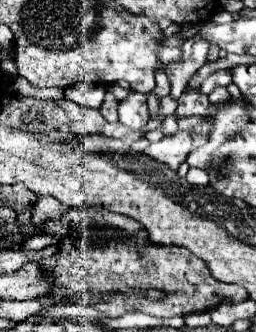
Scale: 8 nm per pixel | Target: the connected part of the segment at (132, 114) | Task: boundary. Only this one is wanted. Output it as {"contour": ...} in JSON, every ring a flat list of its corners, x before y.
{"contour":[[129,92,129,96,119,102,119,122,131,130,141,130,149,122,145,94]]}

